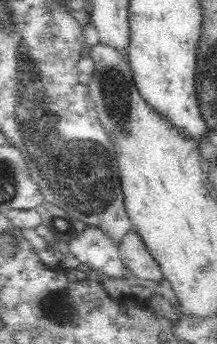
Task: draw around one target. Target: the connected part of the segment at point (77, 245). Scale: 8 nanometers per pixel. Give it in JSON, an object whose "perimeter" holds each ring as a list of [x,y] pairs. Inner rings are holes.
{"perimeter":[[[87,227],[67,242],[67,255],[74,257],[80,264],[116,280],[124,279],[119,248],[110,243],[110,239],[98,228]]]}

